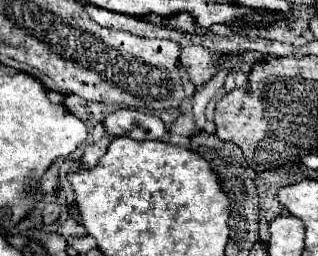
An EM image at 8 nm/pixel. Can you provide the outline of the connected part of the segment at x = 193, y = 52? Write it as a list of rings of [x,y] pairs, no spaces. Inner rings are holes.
[[[186,46],[180,54],[180,64],[186,70],[190,82],[200,90],[216,74],[216,62],[220,52],[204,46]]]

